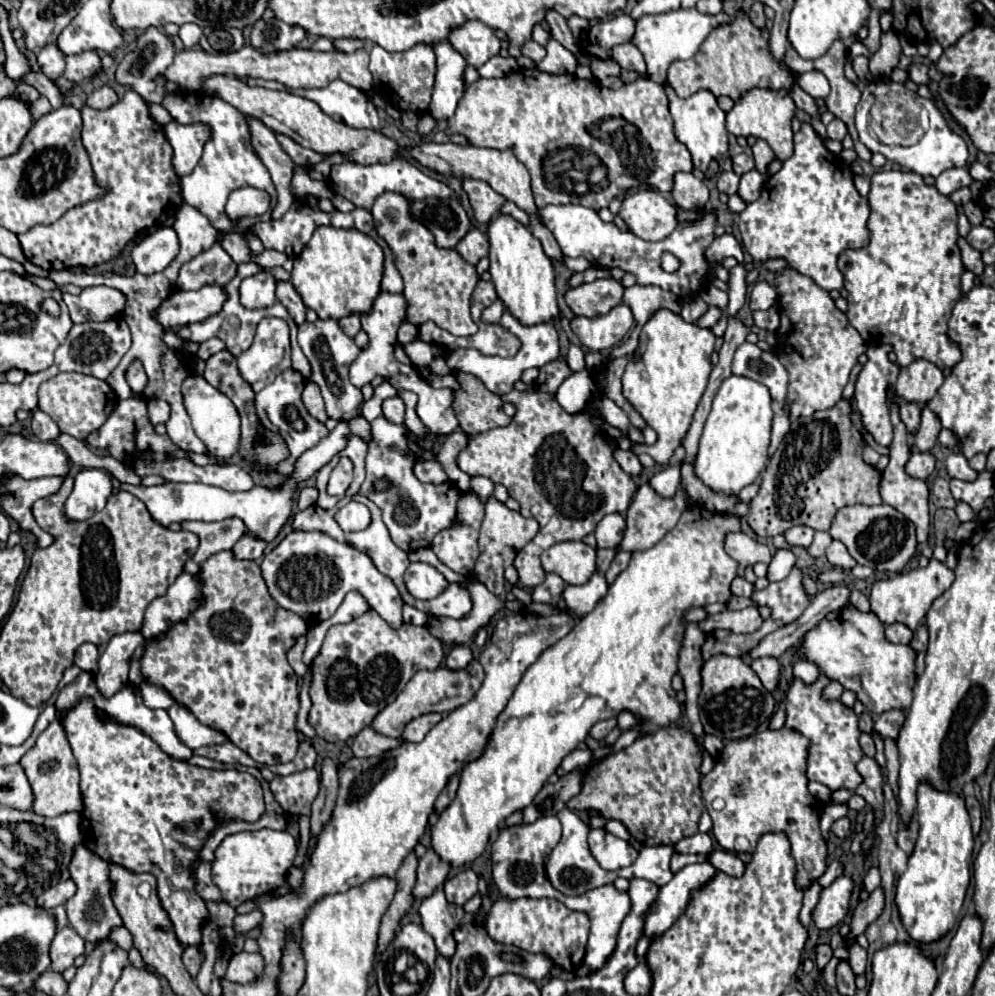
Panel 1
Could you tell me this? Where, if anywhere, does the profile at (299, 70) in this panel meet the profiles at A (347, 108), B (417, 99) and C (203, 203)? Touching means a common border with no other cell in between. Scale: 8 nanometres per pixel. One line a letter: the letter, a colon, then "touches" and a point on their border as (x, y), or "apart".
A: touches (332, 82)
B: touches (369, 69)
C: touches (189, 89)

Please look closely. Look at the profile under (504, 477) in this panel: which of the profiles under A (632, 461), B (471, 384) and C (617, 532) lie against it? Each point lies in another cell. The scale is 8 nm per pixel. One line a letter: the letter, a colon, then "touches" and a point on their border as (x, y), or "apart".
A: touches (620, 466)
B: touches (492, 428)
C: touches (603, 517)

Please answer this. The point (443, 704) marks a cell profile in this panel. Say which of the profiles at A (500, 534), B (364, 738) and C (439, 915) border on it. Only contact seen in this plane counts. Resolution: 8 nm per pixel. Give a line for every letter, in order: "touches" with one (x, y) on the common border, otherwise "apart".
A: apart
B: touches (382, 734)
C: apart

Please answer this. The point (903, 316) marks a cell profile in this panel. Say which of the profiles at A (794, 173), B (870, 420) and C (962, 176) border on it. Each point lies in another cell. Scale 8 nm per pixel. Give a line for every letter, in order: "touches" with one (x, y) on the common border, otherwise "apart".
A: touches (855, 248)
B: touches (882, 344)
C: touches (940, 192)

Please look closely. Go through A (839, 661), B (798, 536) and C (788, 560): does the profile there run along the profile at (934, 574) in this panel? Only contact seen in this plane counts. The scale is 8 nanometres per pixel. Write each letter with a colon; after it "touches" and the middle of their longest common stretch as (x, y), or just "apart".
A: touches (877, 617)
B: apart
C: apart

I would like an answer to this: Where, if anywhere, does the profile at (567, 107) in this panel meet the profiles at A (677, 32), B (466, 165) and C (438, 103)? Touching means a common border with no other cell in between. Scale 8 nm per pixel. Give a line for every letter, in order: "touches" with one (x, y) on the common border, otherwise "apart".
A: touches (654, 80)
B: touches (519, 162)
C: touches (457, 105)

